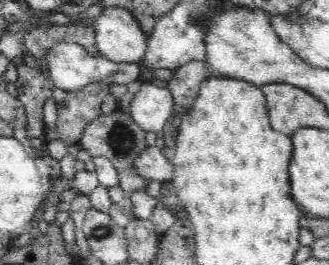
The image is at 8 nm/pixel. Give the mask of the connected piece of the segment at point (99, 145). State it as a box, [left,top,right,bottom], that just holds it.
[79,109,148,216]

